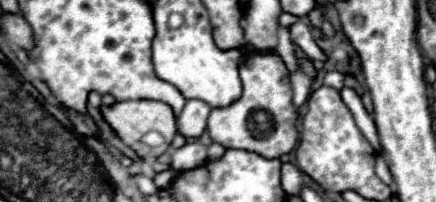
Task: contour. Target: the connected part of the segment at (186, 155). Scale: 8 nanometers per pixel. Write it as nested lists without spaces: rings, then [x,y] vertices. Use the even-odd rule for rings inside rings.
[[[189,142],[171,154],[171,168],[177,172],[191,170],[195,166],[201,166],[207,162],[207,148],[199,142]]]

